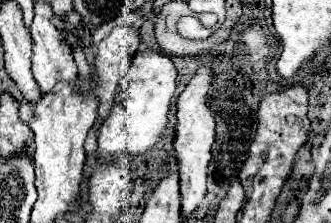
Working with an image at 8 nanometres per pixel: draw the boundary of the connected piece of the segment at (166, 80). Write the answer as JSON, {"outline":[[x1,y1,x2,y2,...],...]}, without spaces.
{"outline":[[151,48,139,50,135,54,127,76,119,82,109,116,97,128,99,156,103,160,115,160,119,154,125,152,145,154,153,148,153,144,157,144,165,136,165,128,169,122,167,112,175,94,175,78,177,70,167,54]]}

